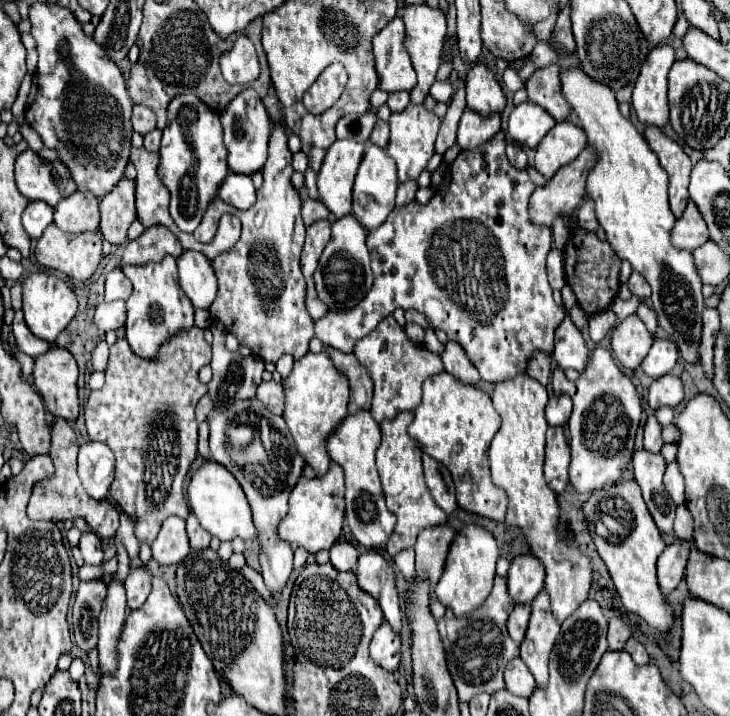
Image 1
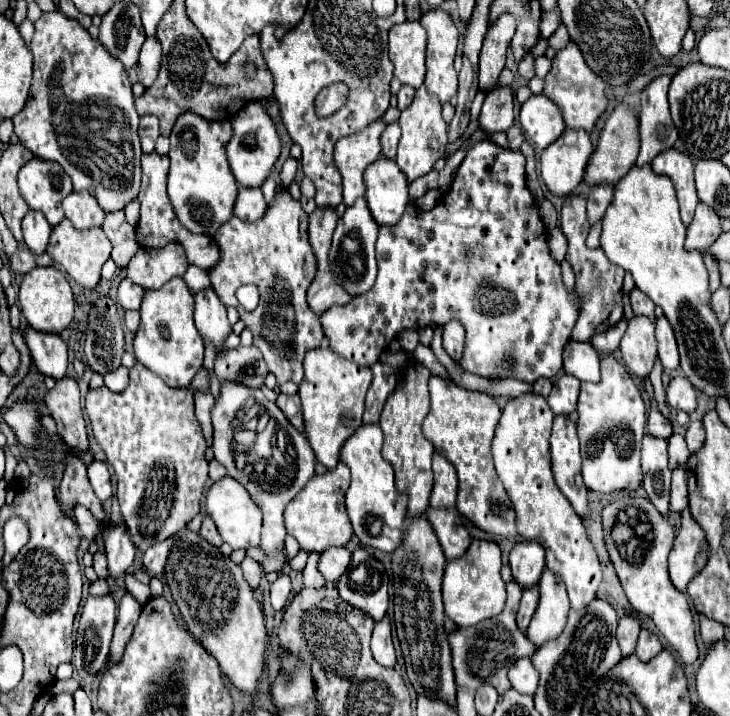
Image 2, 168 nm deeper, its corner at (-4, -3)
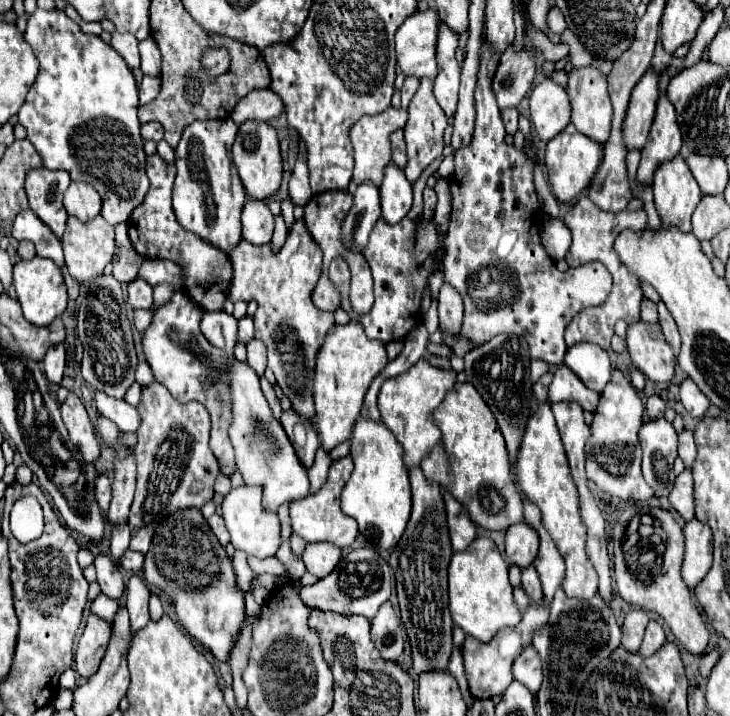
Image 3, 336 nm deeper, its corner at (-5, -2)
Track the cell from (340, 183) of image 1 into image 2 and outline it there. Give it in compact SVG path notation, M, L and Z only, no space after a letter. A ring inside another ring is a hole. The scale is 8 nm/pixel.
M375 120L357 134L349 134L335 144L335 164L343 176L343 202L349 206L361 194L365 194L363 172L381 154L381 132L385 130L383 120Z

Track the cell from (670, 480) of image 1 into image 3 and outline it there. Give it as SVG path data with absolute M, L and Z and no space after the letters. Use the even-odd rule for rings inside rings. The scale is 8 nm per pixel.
M686 469L682 471L678 477L676 477L676 483L674 483L674 491L670 493L670 503L672 507L686 519L694 519L694 497L692 497L692 491L694 491L694 481L692 481L692 473Z

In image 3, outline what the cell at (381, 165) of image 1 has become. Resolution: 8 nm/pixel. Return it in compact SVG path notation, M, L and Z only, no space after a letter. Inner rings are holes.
M390 163L384 171L384 179L380 185L380 205L382 217L388 223L398 223L404 219L412 207L412 185L406 179L400 167Z

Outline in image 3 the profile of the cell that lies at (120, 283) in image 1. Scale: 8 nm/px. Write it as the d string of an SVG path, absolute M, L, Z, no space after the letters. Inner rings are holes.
M134 279L128 283L128 303L134 309L150 309L152 307L152 285L144 279Z

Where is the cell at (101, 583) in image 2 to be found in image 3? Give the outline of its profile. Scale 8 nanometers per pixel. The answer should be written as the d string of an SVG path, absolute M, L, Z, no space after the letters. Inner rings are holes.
M98 595L98 597L92 601L90 611L96 613L98 617L102 617L102 619L106 619L106 621L112 623L118 607L120 607L120 605L118 605L116 599L106 599L106 595Z

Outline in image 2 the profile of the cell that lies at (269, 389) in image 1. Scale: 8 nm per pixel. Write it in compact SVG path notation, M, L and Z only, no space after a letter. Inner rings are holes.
M279 394L277 398L277 406L283 410L283 414L287 416L287 420L299 430L303 432L303 414L301 414L301 402L299 402L299 396L285 396L285 394Z

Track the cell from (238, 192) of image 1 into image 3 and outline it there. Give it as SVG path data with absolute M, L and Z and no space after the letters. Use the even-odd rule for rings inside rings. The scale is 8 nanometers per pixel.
M246 199L242 209L242 235L254 245L270 243L274 231L274 215L270 213L266 201Z

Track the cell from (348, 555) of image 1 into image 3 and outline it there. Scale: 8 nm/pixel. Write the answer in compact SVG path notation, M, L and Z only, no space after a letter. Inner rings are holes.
M308 543L302 553L302 561L306 569L320 579L326 577L330 571L334 571L340 559L342 559L342 551L332 543Z

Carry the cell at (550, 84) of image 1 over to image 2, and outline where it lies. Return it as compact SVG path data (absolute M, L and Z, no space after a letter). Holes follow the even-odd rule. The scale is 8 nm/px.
M569 44L567 48L559 50L551 72L545 76L545 96L549 96L563 112L567 128L583 128L591 132L595 128L595 122L607 108L607 84L597 76L583 60L577 44Z

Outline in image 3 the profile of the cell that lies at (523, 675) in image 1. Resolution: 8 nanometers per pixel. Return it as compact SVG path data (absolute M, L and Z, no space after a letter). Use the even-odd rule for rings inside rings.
M526 647L516 661L512 663L514 679L526 685L532 693L538 693L538 687L542 685L542 661L534 647Z

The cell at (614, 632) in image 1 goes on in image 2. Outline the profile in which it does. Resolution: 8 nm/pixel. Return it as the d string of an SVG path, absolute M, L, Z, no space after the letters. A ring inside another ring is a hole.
M623 616L619 620L617 640L619 640L619 646L621 646L623 656L629 656L629 654L635 652L639 630L641 630L641 622L637 618L633 618L633 616Z

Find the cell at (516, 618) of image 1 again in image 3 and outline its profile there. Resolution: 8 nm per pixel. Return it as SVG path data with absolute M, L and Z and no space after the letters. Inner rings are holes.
M534 567L522 569L522 587L530 595L532 603L540 603L542 601L542 587L540 587L540 579L538 579Z

